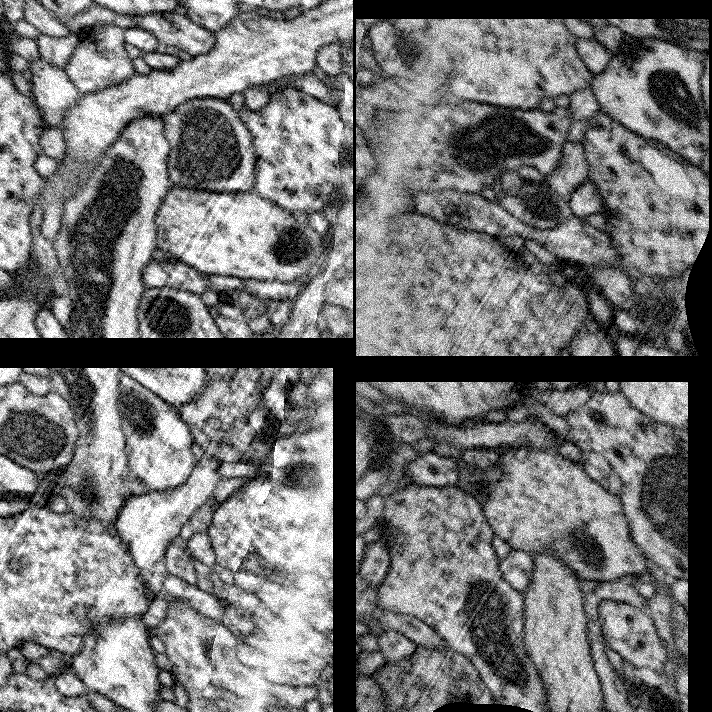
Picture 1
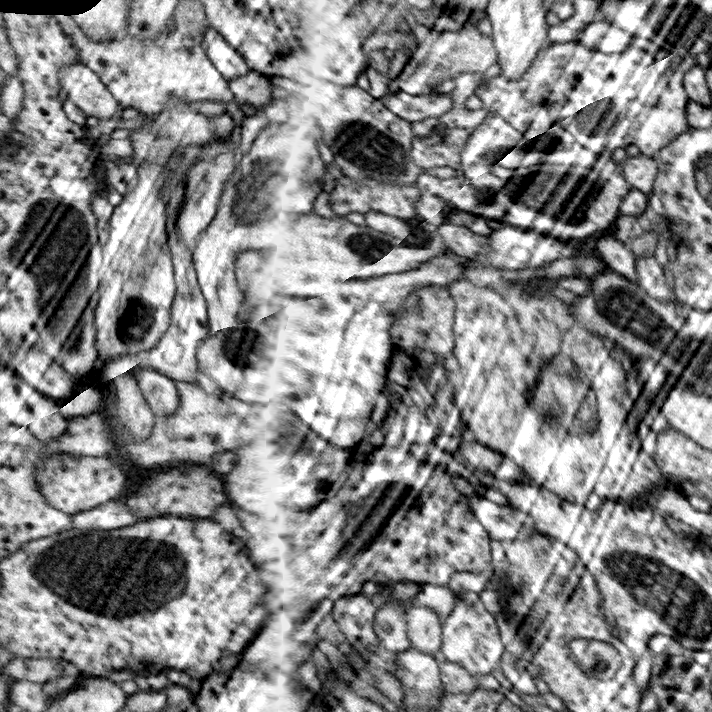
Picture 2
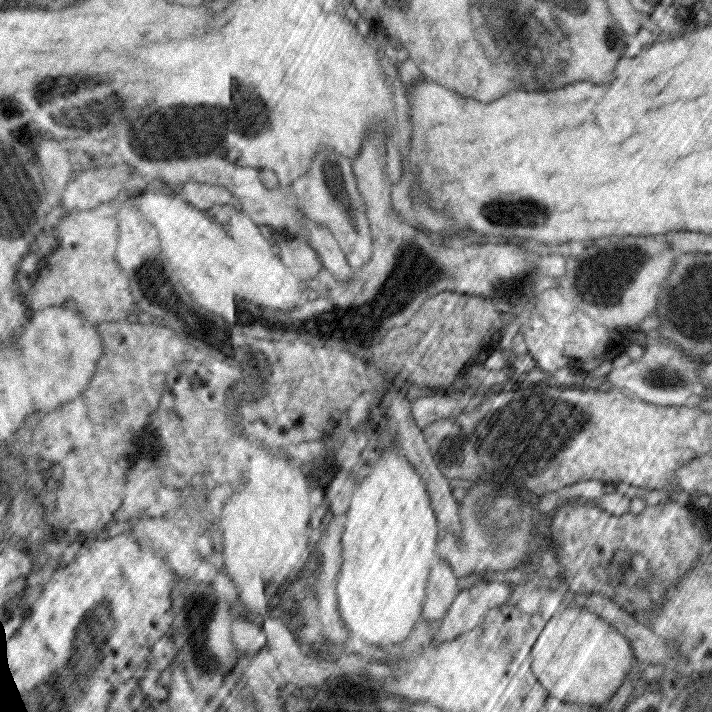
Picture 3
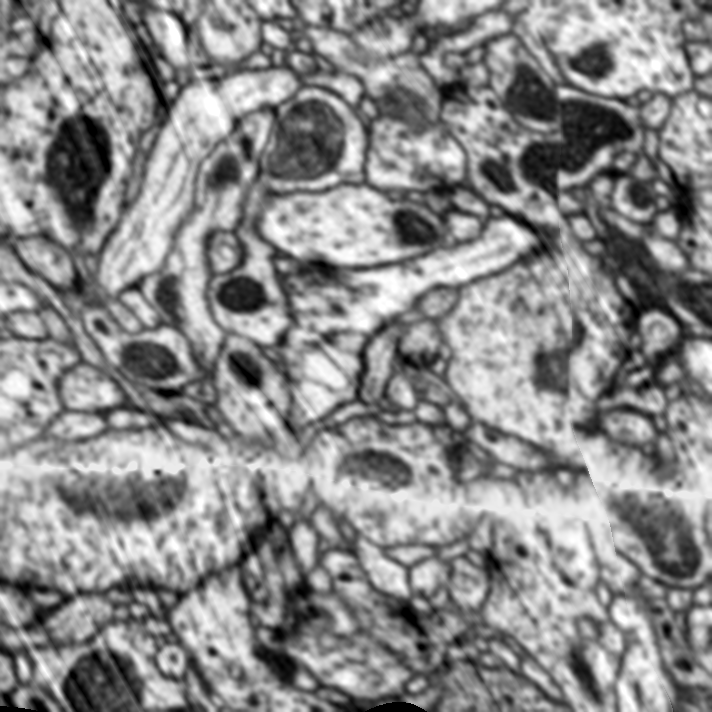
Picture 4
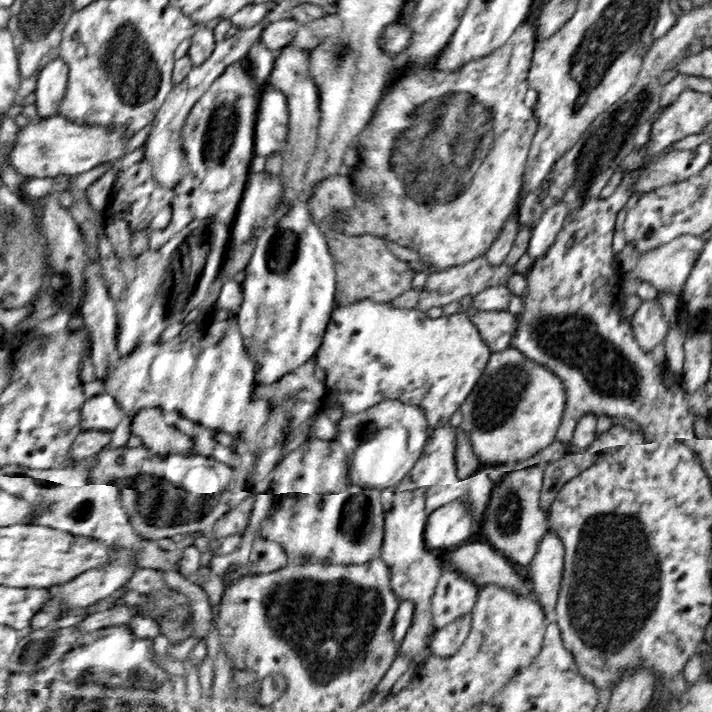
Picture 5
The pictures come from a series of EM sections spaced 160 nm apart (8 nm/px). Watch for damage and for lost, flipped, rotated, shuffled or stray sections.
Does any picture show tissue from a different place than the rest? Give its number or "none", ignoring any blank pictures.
3

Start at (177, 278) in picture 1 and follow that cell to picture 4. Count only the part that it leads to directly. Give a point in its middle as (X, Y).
(224, 252)

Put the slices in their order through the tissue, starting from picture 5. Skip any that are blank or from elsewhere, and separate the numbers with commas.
5, 2, 4, 1

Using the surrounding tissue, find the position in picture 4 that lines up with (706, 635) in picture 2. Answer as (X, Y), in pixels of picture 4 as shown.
(681, 570)

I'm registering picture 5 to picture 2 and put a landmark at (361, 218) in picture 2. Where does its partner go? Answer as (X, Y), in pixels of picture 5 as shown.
(246, 271)

